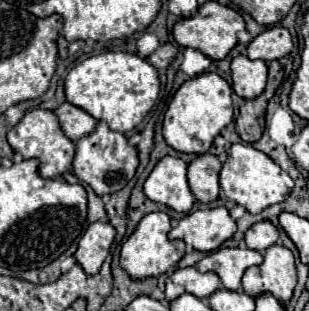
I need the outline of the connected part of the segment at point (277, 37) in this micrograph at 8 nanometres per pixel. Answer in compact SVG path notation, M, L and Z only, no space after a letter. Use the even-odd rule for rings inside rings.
M283 25L267 27L263 33L259 33L249 45L247 55L249 59L261 59L261 61L273 61L283 55L289 55L293 43L291 35Z

